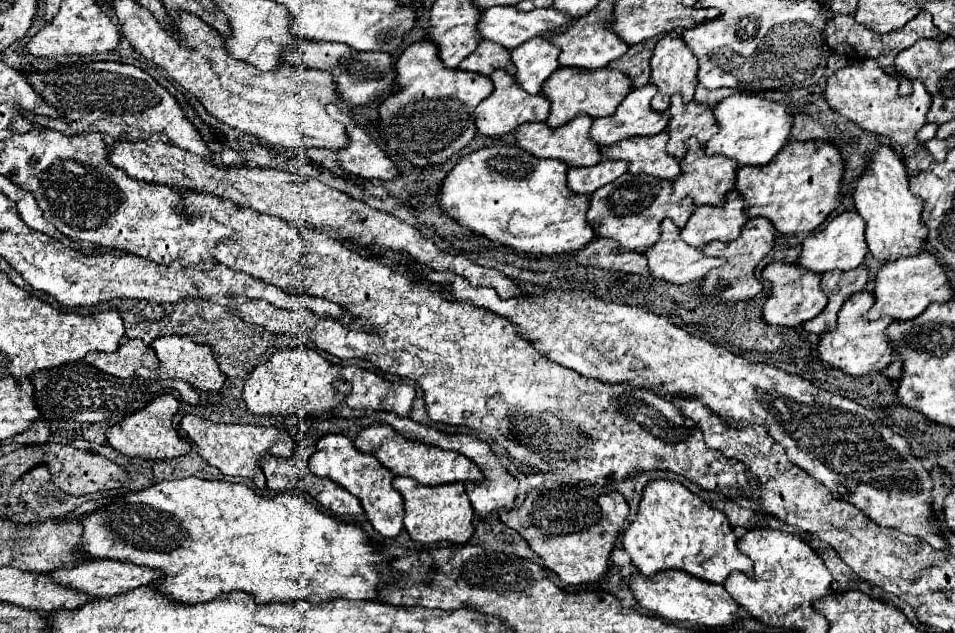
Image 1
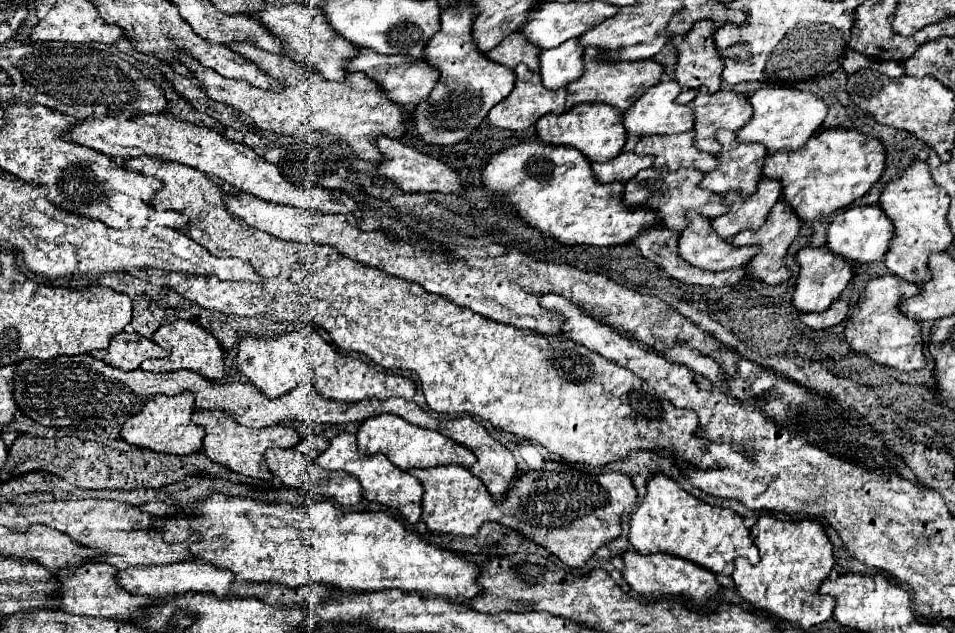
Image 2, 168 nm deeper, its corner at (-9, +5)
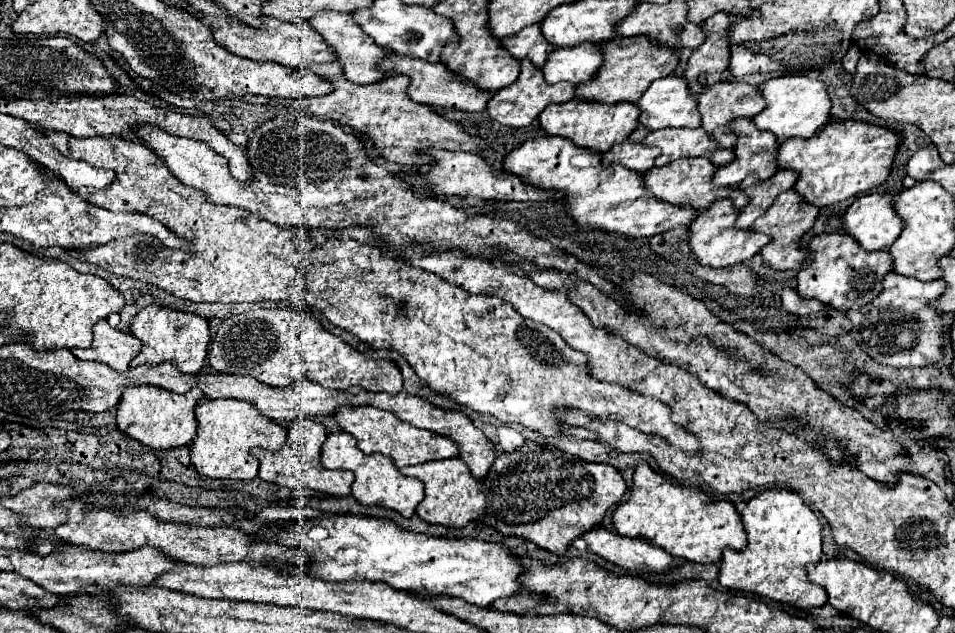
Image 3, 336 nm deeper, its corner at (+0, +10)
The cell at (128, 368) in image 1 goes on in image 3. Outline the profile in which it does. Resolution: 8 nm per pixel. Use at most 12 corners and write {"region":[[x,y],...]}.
{"region":[[106,320],[94,326],[88,350],[72,350],[80,360],[96,360],[118,372],[130,368],[142,342]]}

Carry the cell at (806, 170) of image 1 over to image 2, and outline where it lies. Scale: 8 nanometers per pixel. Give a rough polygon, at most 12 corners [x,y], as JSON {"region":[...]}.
{"region":[[823,129],[769,153],[763,177],[815,221],[861,199],[885,147],[855,129]]}

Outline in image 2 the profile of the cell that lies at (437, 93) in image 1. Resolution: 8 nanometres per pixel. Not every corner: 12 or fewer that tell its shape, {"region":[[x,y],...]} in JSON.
{"region":[[441,11],[425,61],[441,71],[413,119],[423,141],[469,137],[515,87],[471,31]]}

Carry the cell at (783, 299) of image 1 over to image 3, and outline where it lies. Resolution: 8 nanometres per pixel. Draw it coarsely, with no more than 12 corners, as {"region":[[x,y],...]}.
{"region":[[842,232],[814,236],[798,294],[862,308],[892,270]]}

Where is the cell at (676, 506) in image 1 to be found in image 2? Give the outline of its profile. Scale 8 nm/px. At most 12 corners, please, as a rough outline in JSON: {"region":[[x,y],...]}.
{"region":[[663,473],[629,541],[723,575],[759,561],[743,517]]}

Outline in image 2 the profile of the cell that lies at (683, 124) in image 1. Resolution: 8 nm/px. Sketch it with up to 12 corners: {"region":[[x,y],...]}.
{"region":[[699,93],[695,145],[719,153],[715,131],[739,131],[751,121],[747,95]]}

